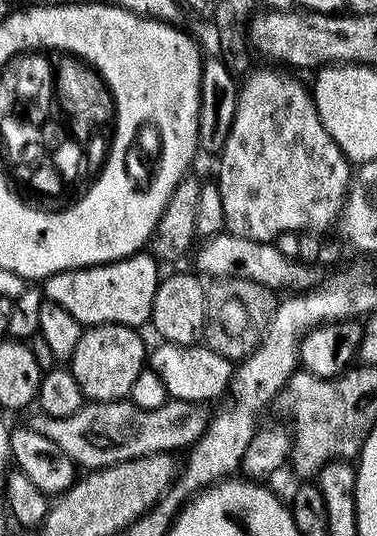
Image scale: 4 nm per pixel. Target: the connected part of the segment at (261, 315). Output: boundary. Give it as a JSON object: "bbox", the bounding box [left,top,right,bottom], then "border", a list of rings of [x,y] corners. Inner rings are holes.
{"bbox":[202,277,278,363],"border":[[[233,277],[209,280],[204,294],[206,327],[202,338],[203,344],[218,351],[218,355],[228,358],[233,363],[243,361],[260,346],[278,304],[277,294],[265,285]]]}

